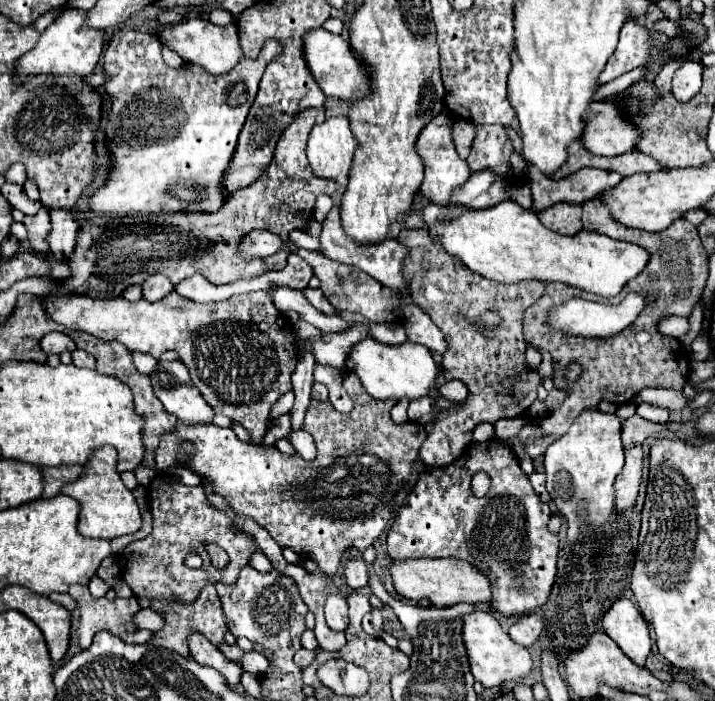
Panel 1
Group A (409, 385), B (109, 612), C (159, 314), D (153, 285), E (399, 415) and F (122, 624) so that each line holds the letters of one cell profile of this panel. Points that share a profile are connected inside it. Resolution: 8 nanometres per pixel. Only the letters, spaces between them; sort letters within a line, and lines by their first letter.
A
B F
C
D
E

